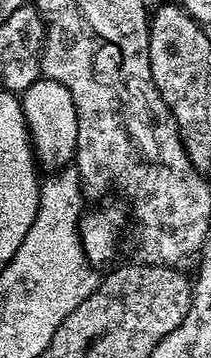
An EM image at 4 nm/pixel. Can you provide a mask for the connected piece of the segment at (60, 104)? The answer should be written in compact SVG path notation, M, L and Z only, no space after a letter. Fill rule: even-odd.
M43 76L24 90L20 97L38 164L48 172L69 165L74 159L79 140L79 117L76 116L71 92L59 81Z

